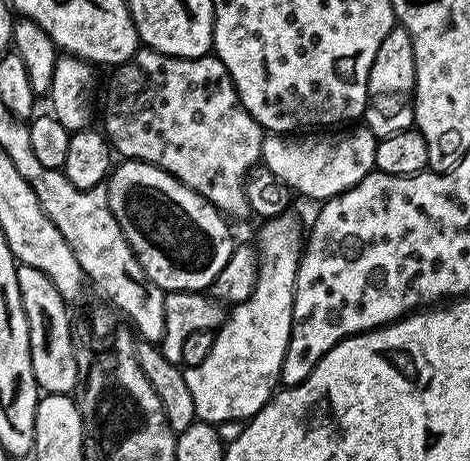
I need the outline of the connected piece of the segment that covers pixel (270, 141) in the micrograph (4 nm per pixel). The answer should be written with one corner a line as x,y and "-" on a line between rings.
357,126
352,129
337,129
332,133
301,133
296,137
285,133
266,134
261,141
263,166
271,169
271,173
275,173
279,181
286,183
290,192
297,194
298,191
309,199
317,199
316,201
333,199
359,185
359,181
363,181
363,177
367,177
375,168
378,140
371,134
368,126

